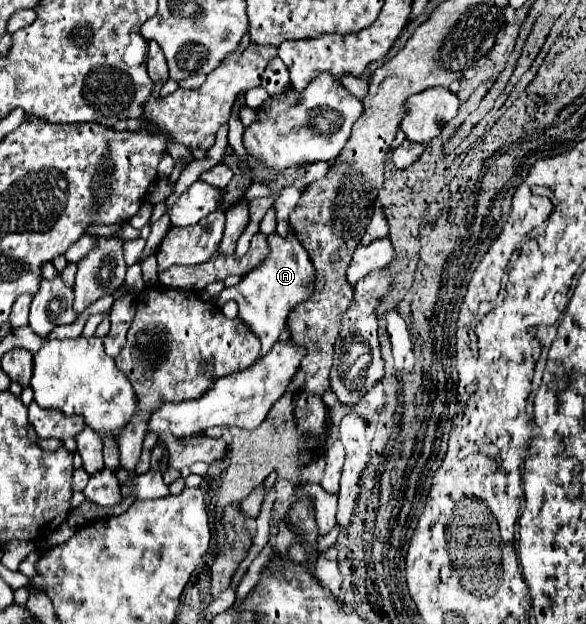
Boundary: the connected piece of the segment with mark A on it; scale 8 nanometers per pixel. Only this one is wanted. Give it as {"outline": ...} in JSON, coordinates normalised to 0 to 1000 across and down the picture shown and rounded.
{"outline":[[[473,373],[459,377],[459,412],[435,428],[415,450],[401,460],[387,460],[370,473],[370,489],[381,492],[384,482],[401,482],[408,489],[408,511],[442,540],[449,550],[445,569],[459,566],[466,550],[476,546],[476,537],[490,524],[493,502],[517,482],[534,476],[538,466],[538,428],[510,389],[510,383],[497,373],[497,380],[476,380]]]}

